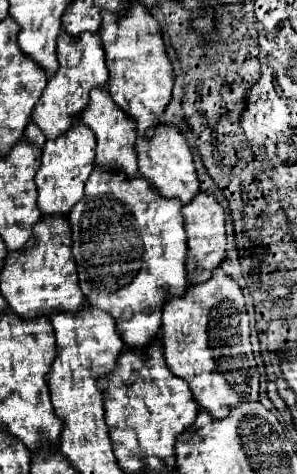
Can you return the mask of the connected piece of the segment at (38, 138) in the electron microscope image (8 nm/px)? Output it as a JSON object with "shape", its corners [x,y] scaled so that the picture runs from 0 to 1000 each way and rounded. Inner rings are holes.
{"shape":[[[104,253],[98,257],[98,266],[91,266],[91,274],[84,274],[84,287],[98,291],[98,300],[118,300],[131,312],[152,304],[158,291],[145,287],[145,278],[125,270],[125,262]]]}

